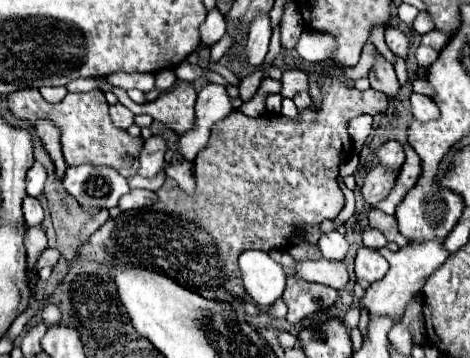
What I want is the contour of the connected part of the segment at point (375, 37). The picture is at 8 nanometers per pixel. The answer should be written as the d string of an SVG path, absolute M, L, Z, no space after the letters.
M380 25L380 26L375 26L369 36L369 41L374 44L376 49L392 64L395 62L395 55L393 52L388 48L385 42L384 38L384 31L385 27Z

